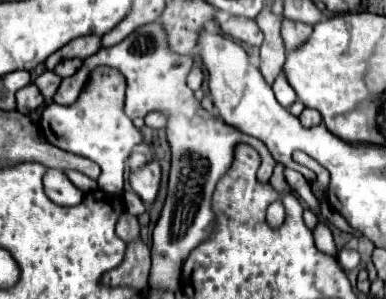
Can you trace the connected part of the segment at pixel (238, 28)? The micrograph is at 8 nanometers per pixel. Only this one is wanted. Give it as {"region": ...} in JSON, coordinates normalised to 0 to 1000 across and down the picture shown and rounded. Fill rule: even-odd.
{"region":[[[598,54],[598,60],[578,67],[567,87],[573,87],[578,114],[588,114],[588,120],[598,120],[609,134],[640,140],[650,154],[676,154],[676,140],[681,140],[681,107],[671,100],[661,67]]]}

